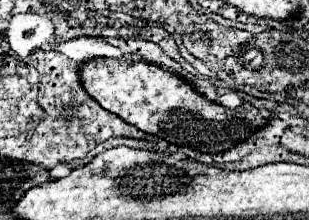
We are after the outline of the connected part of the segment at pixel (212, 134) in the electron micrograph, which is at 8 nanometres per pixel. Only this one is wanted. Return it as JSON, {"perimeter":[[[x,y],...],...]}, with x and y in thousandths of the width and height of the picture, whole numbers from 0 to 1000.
{"perimeter":[[[304,264],[259,291],[265,382],[278,418],[350,509],[388,527],[401,555],[518,618],[570,664],[615,664],[647,691],[699,700],[744,682],[809,627],[867,564],[867,509],[816,473],[731,491],[634,418],[595,355],[472,282]]]}

